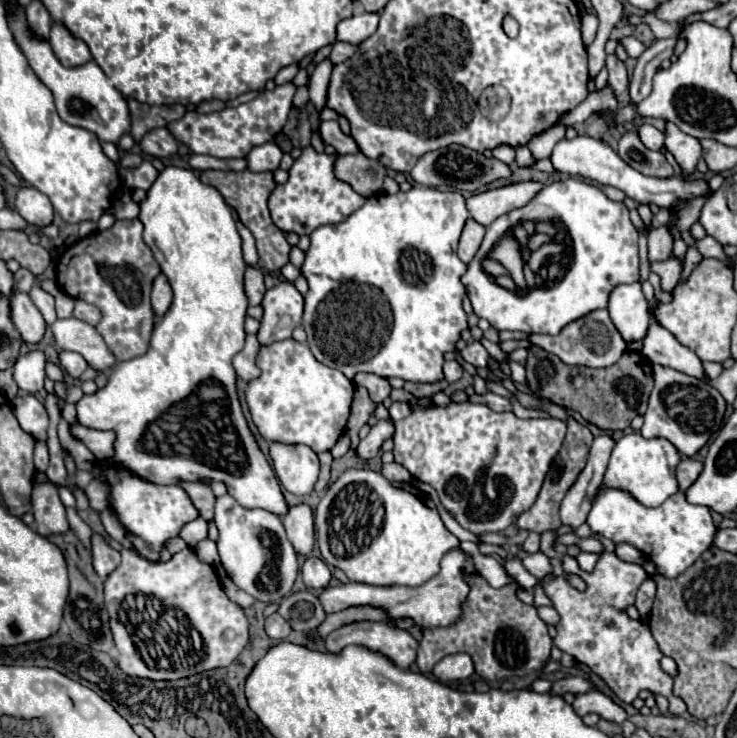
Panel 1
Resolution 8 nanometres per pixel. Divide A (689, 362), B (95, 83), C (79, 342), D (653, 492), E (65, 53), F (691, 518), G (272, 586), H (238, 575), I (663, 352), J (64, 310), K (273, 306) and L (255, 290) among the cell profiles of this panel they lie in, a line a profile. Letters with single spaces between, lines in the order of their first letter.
A I
B
C
D
E
F
G H
J
K
L

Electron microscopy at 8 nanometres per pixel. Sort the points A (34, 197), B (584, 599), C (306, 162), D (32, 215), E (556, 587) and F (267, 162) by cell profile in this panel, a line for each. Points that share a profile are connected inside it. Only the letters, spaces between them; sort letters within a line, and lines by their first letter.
A D
B E
C
F

